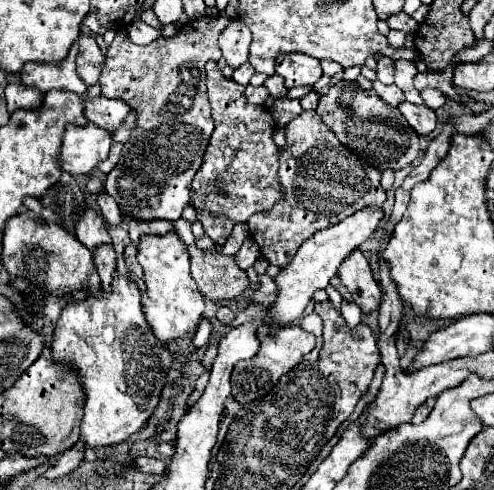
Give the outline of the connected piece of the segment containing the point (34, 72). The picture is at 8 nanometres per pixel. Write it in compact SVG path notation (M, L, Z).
M78 41L71 46L65 62L61 64L43 64L43 62L25 62L21 70L21 80L27 86L35 86L41 92L47 90L69 90L75 94L85 92L85 82L75 72L75 60L79 51Z

